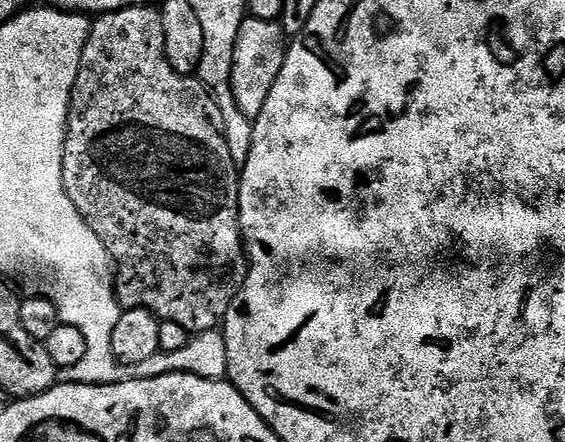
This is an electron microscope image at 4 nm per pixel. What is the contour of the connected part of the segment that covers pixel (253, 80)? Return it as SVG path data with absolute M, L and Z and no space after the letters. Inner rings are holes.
M246 16L245 22L239 27L229 84L233 88L235 103L245 117L256 119L263 111L263 103L267 103L267 95L271 95L271 87L275 87L275 79L279 79L279 71L283 71L285 66L286 52L287 36L278 22Z

